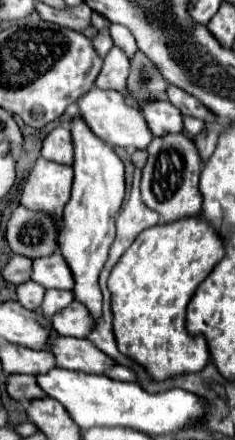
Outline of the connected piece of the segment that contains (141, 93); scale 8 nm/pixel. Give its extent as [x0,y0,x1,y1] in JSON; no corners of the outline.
[123,51,169,109]

